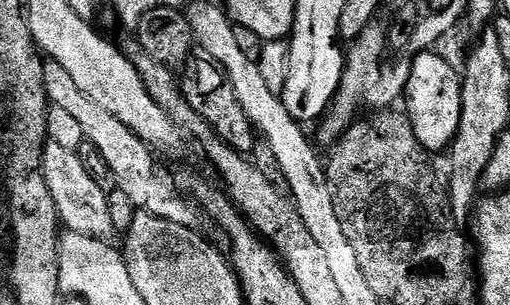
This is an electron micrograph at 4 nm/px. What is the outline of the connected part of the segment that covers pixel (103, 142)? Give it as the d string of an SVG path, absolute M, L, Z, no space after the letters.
M47 61L43 65L42 71L44 72L42 83L46 89L47 103L56 108L64 108L80 124L85 141L92 143L96 152L100 152L100 156L104 156L104 160L108 160L108 168L112 168L116 189L124 192L124 196L128 196L128 200L132 200L135 211L160 216L160 220L172 220L172 224L180 224L189 230L198 230L201 222L204 222L203 211L195 203L194 207L189 202L191 199L183 193L177 181L173 182L164 171L158 170L158 162L154 159L155 151L147 146L138 135L133 134L127 126L120 124L120 120L116 120L116 116L112 116L112 112L104 112L104 108L100 108L100 104L96 104L96 100L84 96L84 92L80 92L80 88L76 88L72 84L72 76L68 76L68 72L64 72L64 68L60 68L60 64Z

